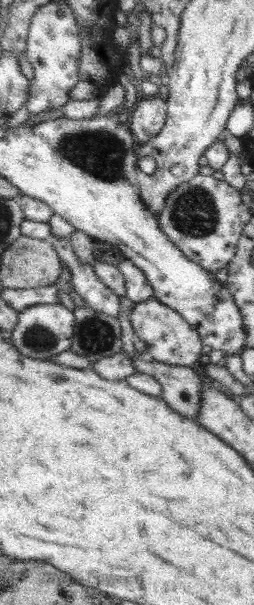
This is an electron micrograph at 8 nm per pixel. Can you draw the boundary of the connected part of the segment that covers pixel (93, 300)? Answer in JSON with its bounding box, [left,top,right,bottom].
[50,234,122,317]

